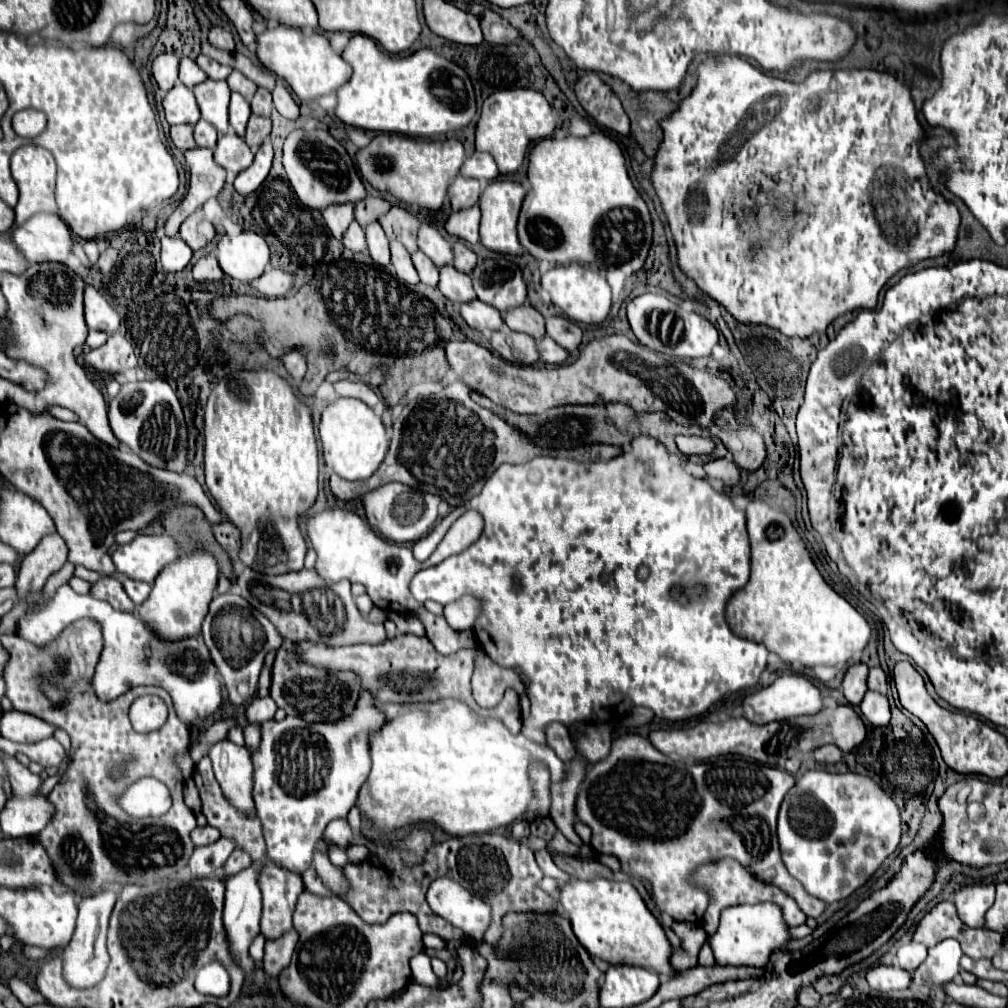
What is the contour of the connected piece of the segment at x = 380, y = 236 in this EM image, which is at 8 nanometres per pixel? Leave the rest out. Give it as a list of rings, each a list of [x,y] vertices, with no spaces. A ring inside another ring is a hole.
[[[372,223],[366,227],[366,241],[368,241],[368,251],[374,263],[380,267],[388,267],[390,265],[390,247],[388,247],[388,239],[380,223]]]

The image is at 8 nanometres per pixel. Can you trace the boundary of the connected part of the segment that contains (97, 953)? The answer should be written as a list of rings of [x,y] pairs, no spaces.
[[[110,889],[98,893],[90,899],[80,901],[74,937],[72,937],[70,945],[62,951],[62,961],[64,961],[62,973],[66,977],[66,983],[70,983],[70,987],[86,989],[86,987],[94,987],[94,983],[104,979],[106,967],[110,963],[110,955],[106,951],[106,931],[108,931],[108,919],[110,919],[114,903],[116,903],[116,893]]]

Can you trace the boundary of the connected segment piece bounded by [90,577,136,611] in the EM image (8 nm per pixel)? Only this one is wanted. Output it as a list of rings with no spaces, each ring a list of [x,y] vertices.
[[[102,577],[98,583],[92,585],[90,593],[96,599],[104,599],[108,601],[112,607],[116,607],[118,611],[136,611],[136,605],[128,599],[128,595],[124,593],[122,583],[116,577]]]

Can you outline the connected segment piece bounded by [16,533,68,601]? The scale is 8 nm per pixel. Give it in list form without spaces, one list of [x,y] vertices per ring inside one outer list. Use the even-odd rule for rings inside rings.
[[[58,533],[44,537],[32,553],[24,555],[16,575],[18,601],[26,601],[30,593],[40,591],[46,579],[66,563],[66,557],[68,547]]]

